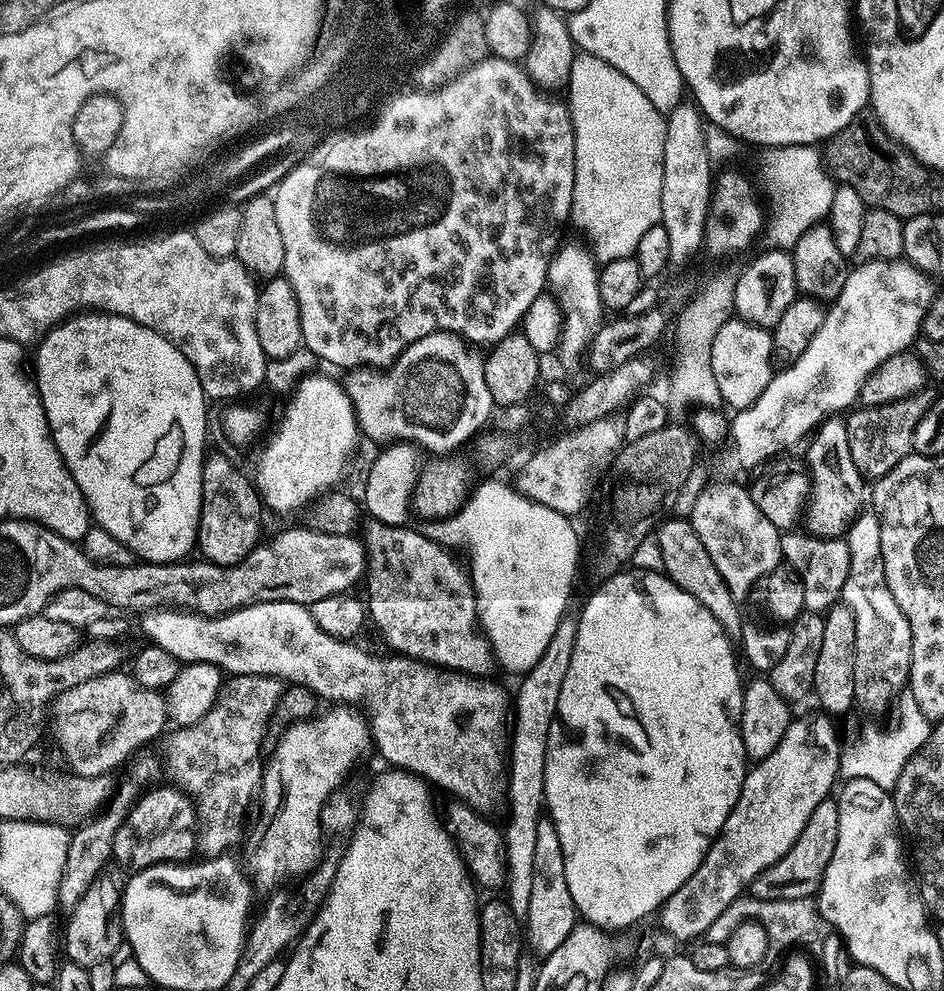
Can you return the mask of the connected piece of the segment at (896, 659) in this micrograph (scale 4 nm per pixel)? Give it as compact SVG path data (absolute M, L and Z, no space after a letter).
M864 510L849 525L846 539L850 550L850 574L846 574L846 586L842 593L843 603L847 604L854 614L855 643L854 646L854 694L855 703L868 711L882 712L893 705L894 699L901 693L908 680L908 671L912 665L912 635L910 622L902 614L898 602L894 602L894 594L890 594L890 586L886 582L886 570L882 558L882 534L880 518L875 511Z

